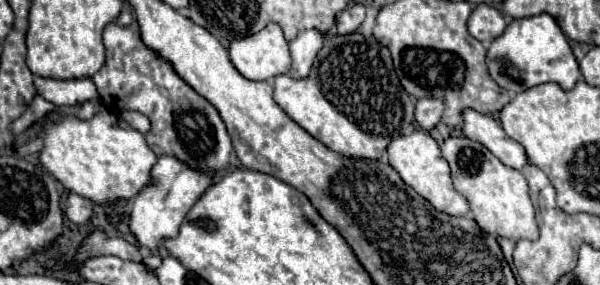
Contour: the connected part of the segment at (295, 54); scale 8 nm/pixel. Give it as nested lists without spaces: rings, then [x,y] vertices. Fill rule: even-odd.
[[[309,29],[305,33],[301,33],[295,41],[289,43],[291,47],[291,59],[293,59],[293,65],[291,65],[291,71],[289,75],[295,77],[295,79],[303,79],[309,75],[309,69],[319,53],[319,49],[323,47],[323,33],[317,31],[317,29]]]

